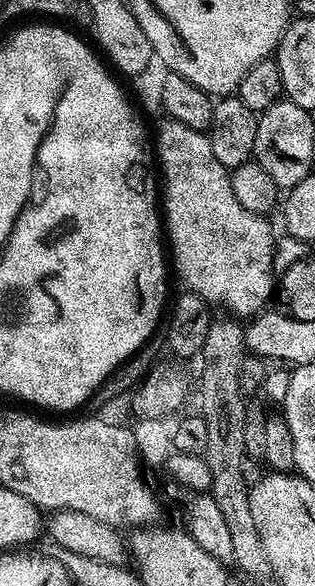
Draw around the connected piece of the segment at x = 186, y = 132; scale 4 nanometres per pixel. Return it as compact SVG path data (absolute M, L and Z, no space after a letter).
M167 119L159 127L159 167L163 170L163 179L161 175L161 211L165 216L165 239L169 244L169 259L173 264L173 271L183 278L183 283L188 292L192 295L199 295L204 302L212 308L224 307L227 311L232 311L232 316L247 315L246 317L254 317L268 306L267 303L271 299L271 294L277 291L277 272L273 265L273 253L275 252L275 241L277 238L276 232L271 232L271 223L266 214L259 214L245 209L237 201L237 196L233 193L233 185L231 184L231 177L229 168L221 165L221 161L217 161L217 157L213 157L213 145L210 138L204 132L197 129L189 129L189 125L181 125L176 119Z

